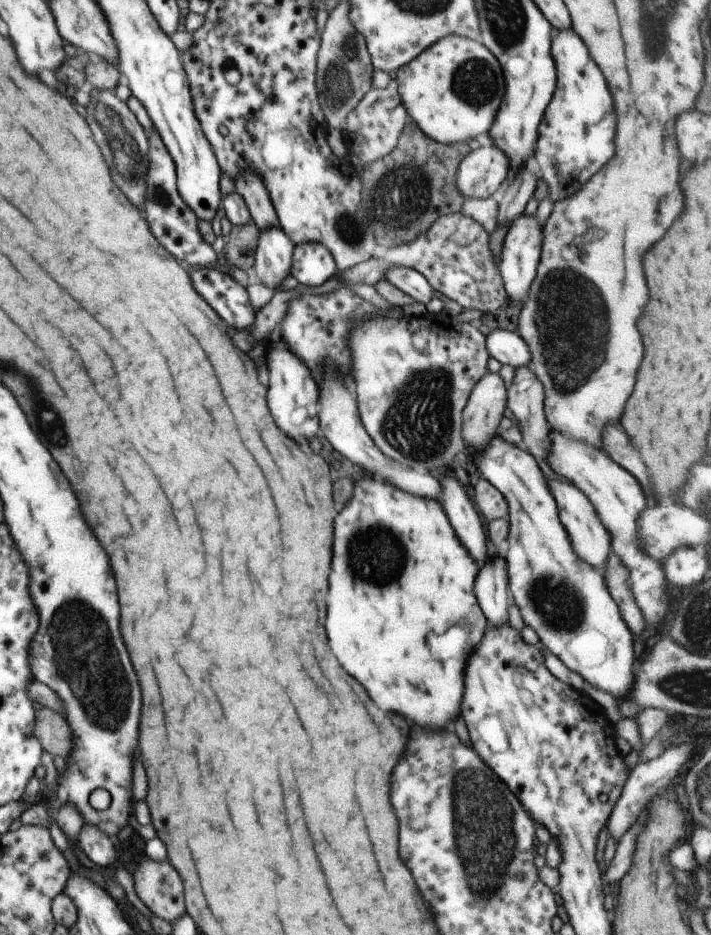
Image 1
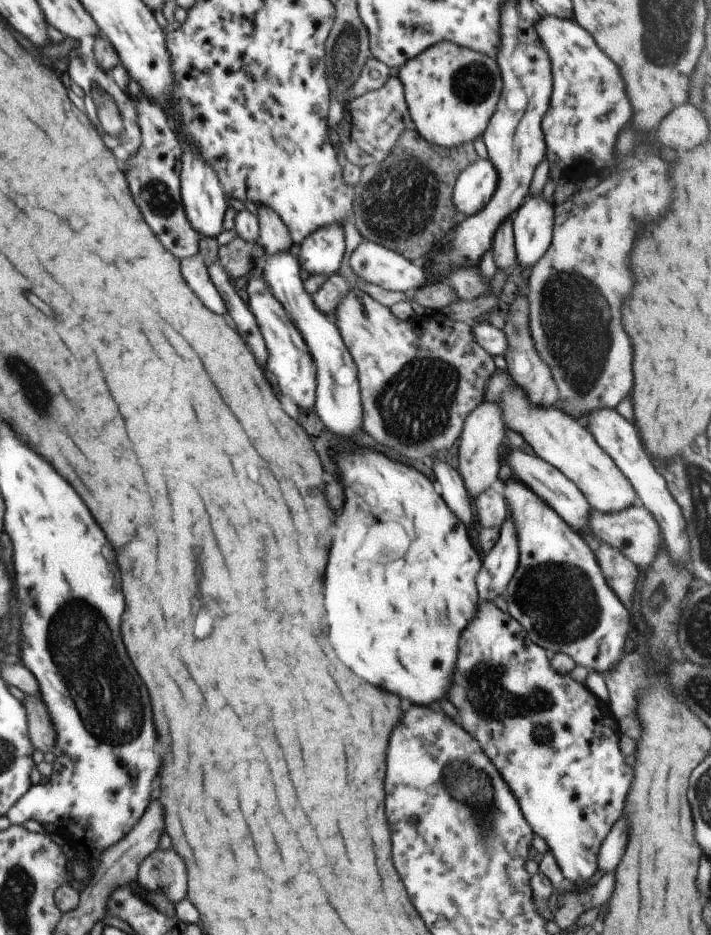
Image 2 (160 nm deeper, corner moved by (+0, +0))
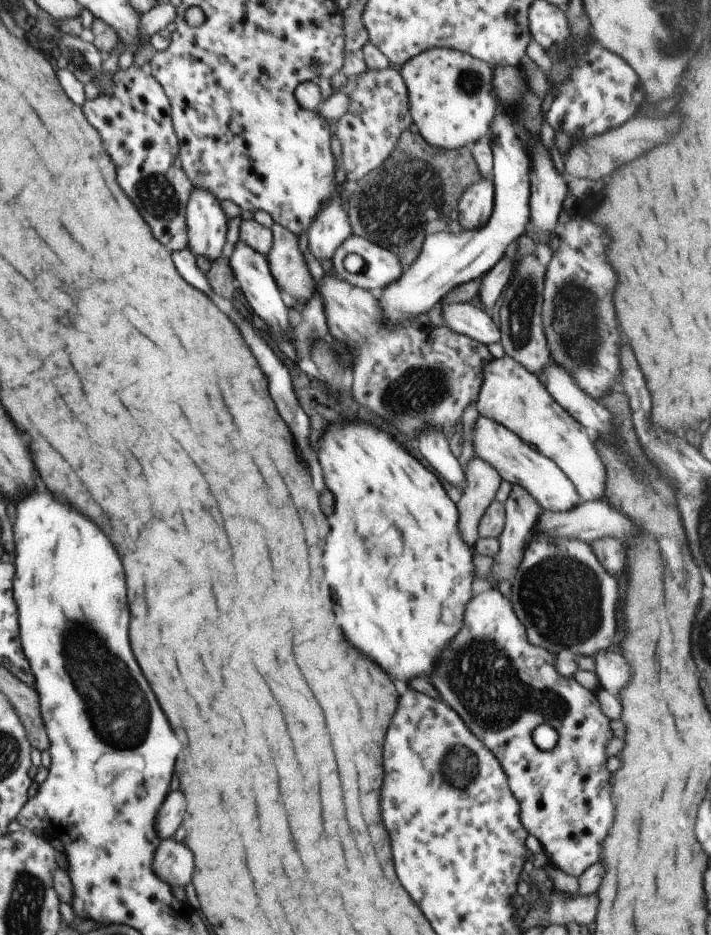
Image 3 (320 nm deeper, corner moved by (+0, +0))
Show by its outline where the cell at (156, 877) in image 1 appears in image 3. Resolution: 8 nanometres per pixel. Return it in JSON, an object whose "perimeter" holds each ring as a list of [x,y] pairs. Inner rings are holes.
{"perimeter":[[[166,838],[154,856],[152,870],[171,889],[176,886],[186,886],[192,880],[194,872],[194,858],[190,848],[184,842]]]}

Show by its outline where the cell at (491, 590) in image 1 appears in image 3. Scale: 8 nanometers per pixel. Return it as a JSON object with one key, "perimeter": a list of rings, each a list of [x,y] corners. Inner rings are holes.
{"perimeter":[[[513,485],[510,490],[510,496],[505,504],[505,524],[502,534],[500,534],[498,552],[494,554],[494,566],[490,570],[488,581],[492,588],[496,588],[497,584],[503,581],[511,582],[515,572],[520,566],[526,544],[529,541],[529,536],[533,532],[538,518],[542,513],[538,502],[522,489],[522,486]]]}

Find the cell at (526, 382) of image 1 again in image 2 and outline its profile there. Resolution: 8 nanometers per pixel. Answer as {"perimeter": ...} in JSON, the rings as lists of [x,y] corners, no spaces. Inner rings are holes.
{"perimeter":[[[522,294],[510,304],[510,312],[503,328],[507,338],[505,360],[510,376],[528,395],[530,402],[541,407],[553,405],[559,398],[559,390],[550,367],[542,360],[535,347],[535,342],[528,330],[528,296]]]}

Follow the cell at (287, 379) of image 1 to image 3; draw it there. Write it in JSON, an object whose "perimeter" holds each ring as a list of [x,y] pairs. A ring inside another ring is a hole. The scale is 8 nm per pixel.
{"perimeter":[[[239,240],[234,252],[230,254],[229,260],[230,266],[234,270],[234,276],[236,276],[237,286],[242,289],[254,314],[264,320],[264,322],[268,320],[268,326],[272,328],[272,332],[274,332],[276,338],[288,340],[290,324],[293,324],[292,315],[290,310],[286,308],[286,304],[282,301],[280,290],[278,290],[277,283],[270,271],[267,256],[255,252],[250,246],[246,246],[242,240]]]}

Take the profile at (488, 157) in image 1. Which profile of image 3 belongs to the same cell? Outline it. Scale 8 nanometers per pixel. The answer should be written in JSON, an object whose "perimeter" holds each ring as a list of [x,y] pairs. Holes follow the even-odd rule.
{"perimeter":[[[481,177],[472,186],[468,186],[462,192],[456,209],[460,212],[457,222],[461,228],[474,230],[486,226],[494,210],[494,198],[495,187],[490,178]]]}

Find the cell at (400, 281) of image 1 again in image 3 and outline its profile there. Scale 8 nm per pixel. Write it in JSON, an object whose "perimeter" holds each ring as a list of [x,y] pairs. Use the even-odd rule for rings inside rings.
{"perimeter":[[[353,234],[344,240],[342,246],[334,252],[332,263],[336,269],[337,277],[366,291],[384,290],[388,284],[396,282],[402,276],[406,267],[398,260],[398,254],[394,254],[392,250],[372,244],[369,240],[364,240],[364,238]]]}

